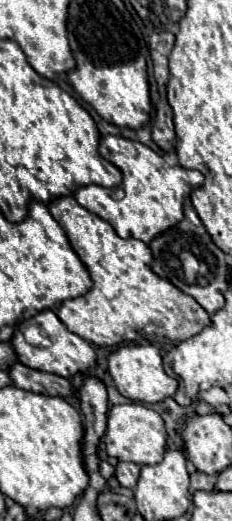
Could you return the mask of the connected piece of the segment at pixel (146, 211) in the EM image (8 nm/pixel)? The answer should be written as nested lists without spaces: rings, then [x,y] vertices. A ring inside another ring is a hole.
[[[102,135],[100,137],[100,155],[114,163],[122,171],[122,183],[118,189],[106,189],[98,185],[84,185],[74,191],[74,199],[86,207],[88,211],[96,213],[100,219],[108,221],[120,237],[134,237],[144,243],[150,243],[154,235],[174,227],[182,219],[182,201],[190,195],[190,191],[202,185],[204,175],[200,171],[190,171],[180,165],[166,165],[166,161],[152,151],[150,147],[142,145],[140,141],[130,141],[116,135]],[[114,191],[122,193],[122,199],[112,199]]]

